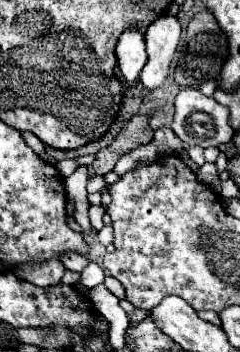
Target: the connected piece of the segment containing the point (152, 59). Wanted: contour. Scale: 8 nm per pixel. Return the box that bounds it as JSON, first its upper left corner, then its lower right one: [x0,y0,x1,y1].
[139,16,181,90]

